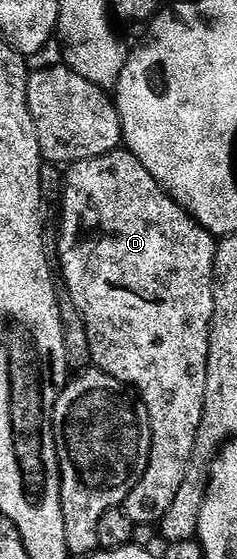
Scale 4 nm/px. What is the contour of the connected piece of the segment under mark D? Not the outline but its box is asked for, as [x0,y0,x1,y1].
[58,148,216,524]

